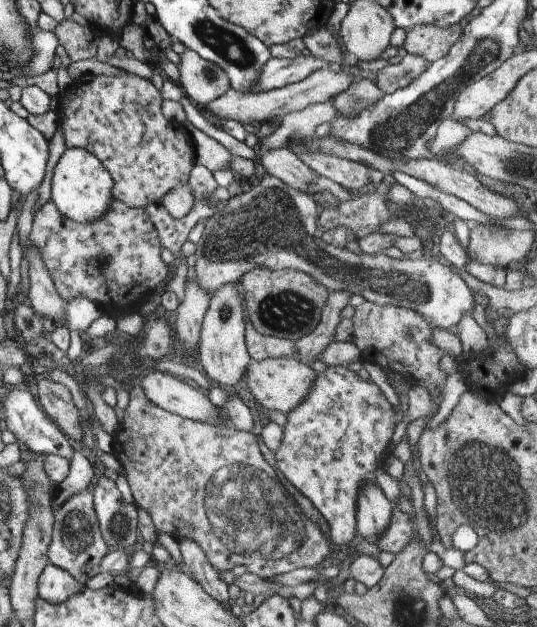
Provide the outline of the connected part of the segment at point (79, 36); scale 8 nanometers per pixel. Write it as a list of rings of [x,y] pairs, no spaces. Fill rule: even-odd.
[[[64,19],[54,27],[53,33],[72,62],[95,58],[97,35],[93,30]]]

